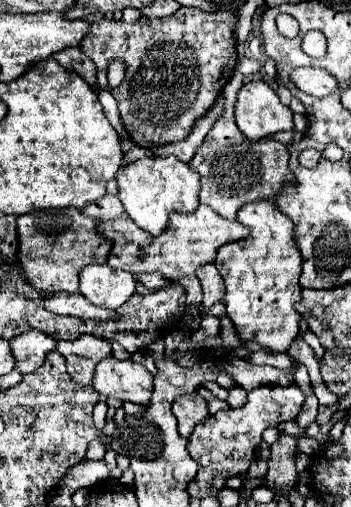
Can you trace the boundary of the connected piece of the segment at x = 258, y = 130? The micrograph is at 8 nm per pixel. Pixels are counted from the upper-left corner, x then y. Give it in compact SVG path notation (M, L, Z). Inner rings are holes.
M252 80L240 88L238 102L236 102L236 124L244 132L244 136L248 136L250 140L264 140L276 132L294 128L292 110L280 104L278 94L264 80Z

